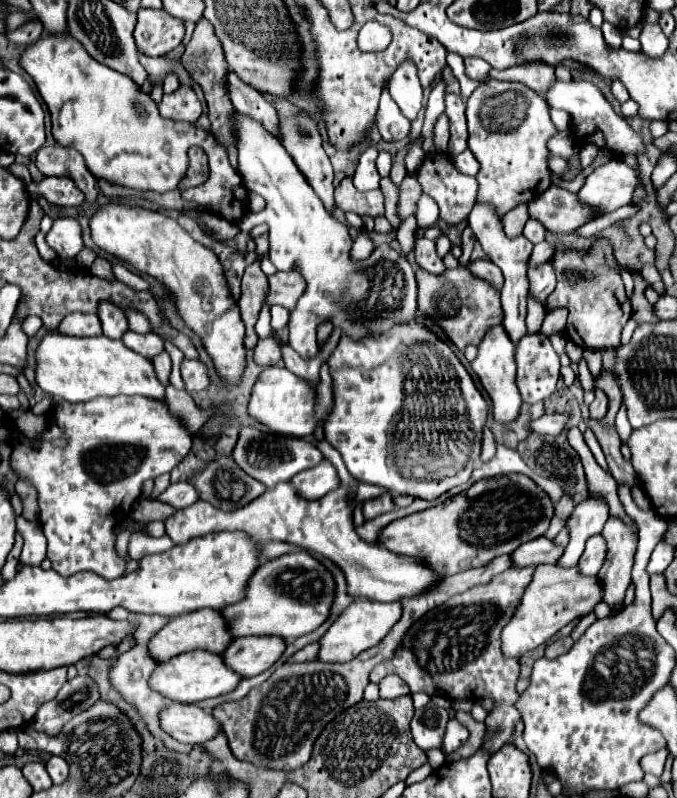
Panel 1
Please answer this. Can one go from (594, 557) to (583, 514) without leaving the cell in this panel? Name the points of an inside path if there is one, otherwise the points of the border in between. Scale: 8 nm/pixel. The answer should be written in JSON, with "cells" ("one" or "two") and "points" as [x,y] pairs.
{"cells":"two","points":[[578,566],[578,563],[580,562],[580,559],[582,558],[585,549],[586,541],[590,537],[593,537],[594,535],[601,534]]}

